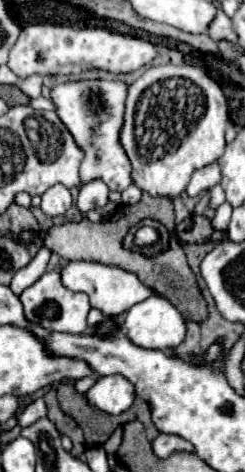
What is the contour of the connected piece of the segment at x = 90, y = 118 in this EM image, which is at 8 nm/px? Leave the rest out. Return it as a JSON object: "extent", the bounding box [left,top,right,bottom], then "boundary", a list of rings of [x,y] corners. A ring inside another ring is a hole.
{"extent":[51,81,131,191],"boundary":[[[81,81],[81,83],[63,83],[51,91],[51,101],[57,105],[57,115],[67,125],[75,143],[85,151],[85,159],[81,163],[81,183],[91,179],[103,179],[111,191],[127,189],[131,181],[131,163],[119,143],[119,131],[123,125],[123,109],[125,109],[127,85],[121,81]],[[91,105],[101,111],[93,111]]]}

